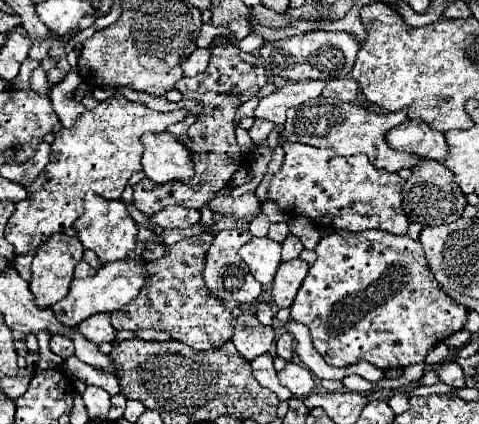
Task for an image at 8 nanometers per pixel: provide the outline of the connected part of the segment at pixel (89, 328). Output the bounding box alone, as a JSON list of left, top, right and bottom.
[76,314,116,344]

